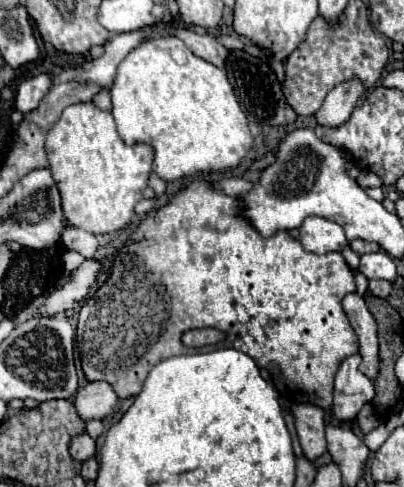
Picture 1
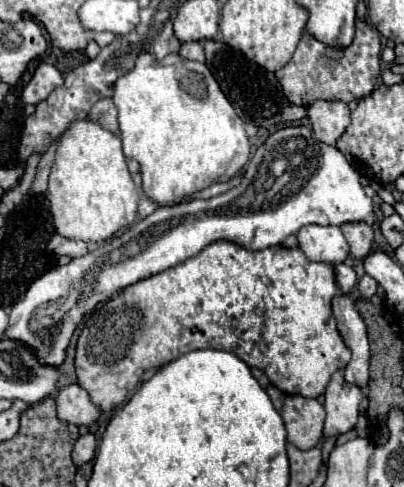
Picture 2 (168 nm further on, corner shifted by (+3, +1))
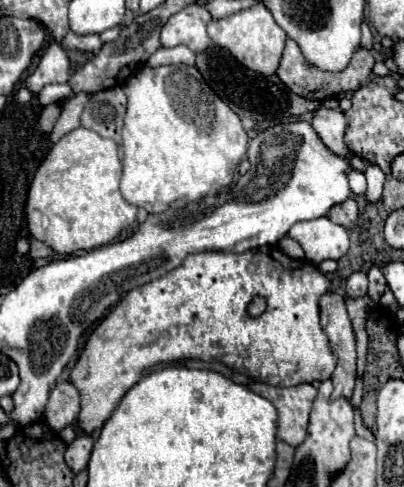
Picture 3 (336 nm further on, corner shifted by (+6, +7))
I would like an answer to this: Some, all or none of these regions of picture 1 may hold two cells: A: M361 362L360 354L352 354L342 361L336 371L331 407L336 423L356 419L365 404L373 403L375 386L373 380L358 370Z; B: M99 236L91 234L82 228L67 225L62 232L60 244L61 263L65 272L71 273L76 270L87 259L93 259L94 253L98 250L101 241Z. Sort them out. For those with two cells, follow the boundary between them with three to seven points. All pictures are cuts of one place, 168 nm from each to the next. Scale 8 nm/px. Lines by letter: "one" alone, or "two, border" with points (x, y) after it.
A: one
B: two, border (62, 250), (66, 248), (79, 251), (87, 258)

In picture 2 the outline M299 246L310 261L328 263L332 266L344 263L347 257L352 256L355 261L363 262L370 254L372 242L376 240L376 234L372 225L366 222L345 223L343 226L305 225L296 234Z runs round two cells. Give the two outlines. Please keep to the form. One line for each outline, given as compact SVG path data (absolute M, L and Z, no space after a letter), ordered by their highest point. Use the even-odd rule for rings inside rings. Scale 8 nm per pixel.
M366 222L345 223L340 226L347 243L349 243L350 256L355 261L363 262L364 258L370 254L372 242L376 240L376 234L372 225Z
M305 225L296 234L299 246L310 261L332 266L350 257L350 248L340 226Z

